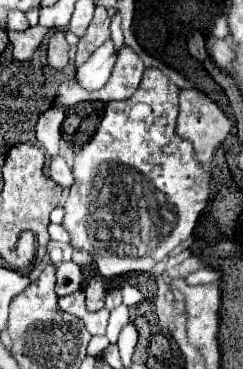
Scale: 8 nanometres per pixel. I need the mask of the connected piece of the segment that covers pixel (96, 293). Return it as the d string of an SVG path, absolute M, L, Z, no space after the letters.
M93 276L89 280L89 284L85 286L85 296L87 296L87 308L91 312L103 308L103 302L105 302L105 286L103 286L103 280L99 276Z

